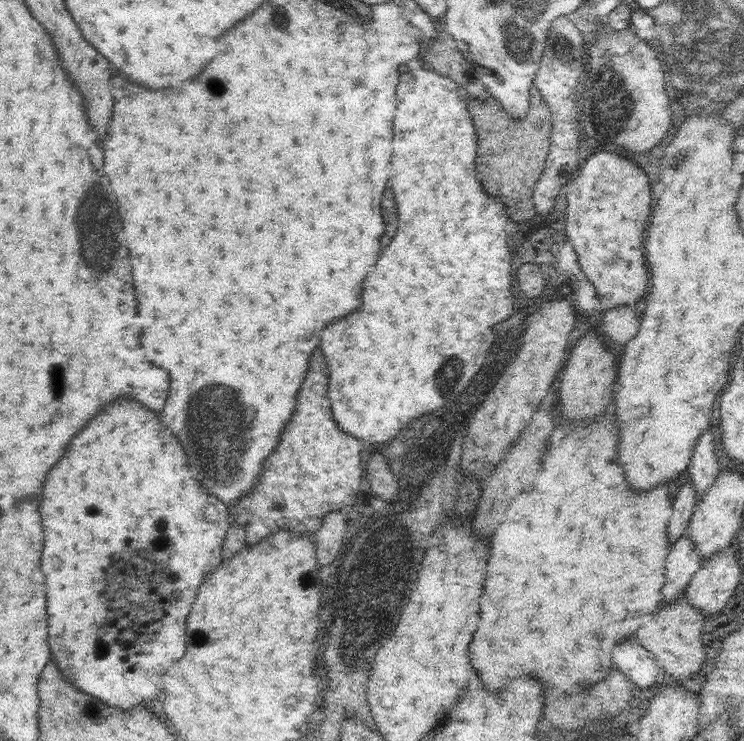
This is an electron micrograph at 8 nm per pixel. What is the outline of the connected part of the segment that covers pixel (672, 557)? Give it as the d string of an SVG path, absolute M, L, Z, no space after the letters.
M688 534L672 543L666 562L666 582L662 586L663 602L673 602L685 592L695 572L701 569L701 560Z

